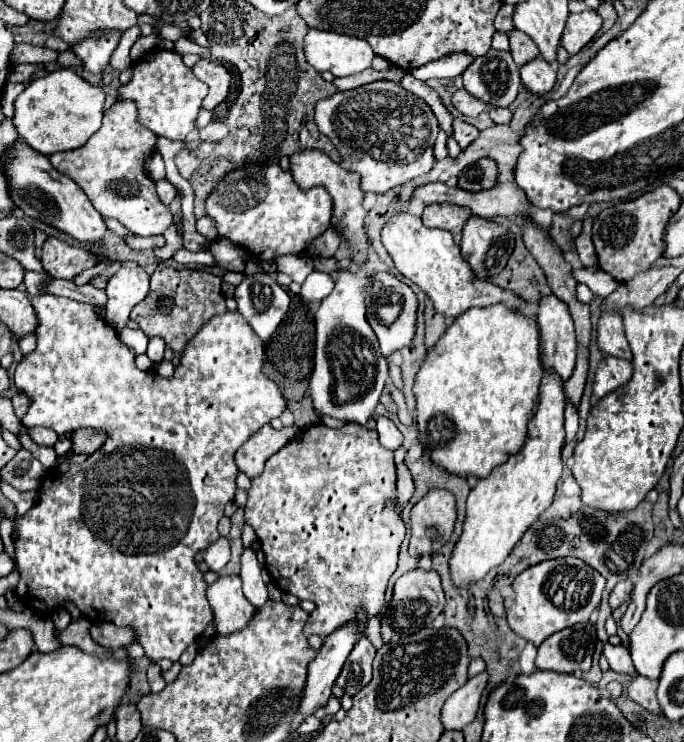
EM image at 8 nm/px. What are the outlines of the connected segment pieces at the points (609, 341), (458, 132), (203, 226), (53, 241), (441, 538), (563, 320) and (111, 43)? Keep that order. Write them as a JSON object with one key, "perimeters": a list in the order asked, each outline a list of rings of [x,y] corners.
{"perimeters":[[[[617,312],[601,314],[599,324],[597,324],[597,344],[605,356],[633,360],[631,348],[625,344],[623,324],[621,324],[621,316]]],[[[455,120],[455,122],[453,122],[453,138],[457,140],[457,144],[459,144],[463,150],[465,150],[471,142],[477,140],[477,134],[479,134],[479,130],[477,130],[475,126],[471,126],[471,124],[463,122],[463,120]]],[[[205,216],[197,220],[197,226],[195,226],[195,228],[197,228],[199,234],[203,234],[203,236],[207,236],[207,238],[211,238],[211,240],[217,238],[215,232],[213,232],[213,222],[211,222],[209,218],[205,218]]],[[[47,238],[47,242],[43,244],[41,264],[53,278],[73,280],[83,270],[93,268],[95,260],[83,248],[73,248],[57,238]]],[[[431,490],[411,510],[409,554],[435,556],[451,538],[457,520],[455,498],[447,490]]],[[[549,294],[539,300],[537,324],[541,332],[543,362],[553,368],[563,380],[567,380],[575,368],[575,328],[569,314],[569,306],[557,296]]],[[[109,32],[101,38],[87,38],[81,44],[73,46],[73,52],[81,58],[83,70],[91,74],[103,74],[109,68],[109,58],[119,42],[119,36],[119,32]]]]}

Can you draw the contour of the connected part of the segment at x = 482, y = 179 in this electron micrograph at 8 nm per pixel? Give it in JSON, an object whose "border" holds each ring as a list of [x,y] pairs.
{"border":[[[481,158],[475,164],[467,166],[461,172],[459,178],[459,188],[469,190],[469,192],[481,192],[481,190],[489,190],[497,184],[499,178],[499,168],[497,162],[491,158]]]}

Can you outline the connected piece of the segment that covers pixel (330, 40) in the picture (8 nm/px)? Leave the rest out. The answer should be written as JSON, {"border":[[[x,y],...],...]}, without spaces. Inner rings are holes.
{"border":[[[309,30],[305,36],[305,58],[317,72],[351,76],[371,66],[373,50],[361,38]]]}

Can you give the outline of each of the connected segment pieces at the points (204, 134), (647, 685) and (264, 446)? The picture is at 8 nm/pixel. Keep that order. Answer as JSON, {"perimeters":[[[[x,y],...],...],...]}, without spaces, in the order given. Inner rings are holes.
{"perimeters":[[[[211,122],[199,130],[199,138],[207,140],[207,142],[219,142],[225,136],[227,136],[227,126],[221,122]]],[[[635,676],[627,688],[629,692],[629,698],[637,704],[641,704],[643,708],[647,708],[649,712],[655,712],[655,714],[661,714],[661,708],[657,704],[657,698],[655,698],[655,692],[657,692],[657,680],[649,680],[645,676]]],[[[263,426],[237,450],[235,462],[237,462],[239,470],[245,472],[249,478],[259,476],[267,458],[273,456],[277,450],[281,450],[297,432],[299,432],[297,426],[281,428],[281,430],[273,430],[271,426]]]]}

